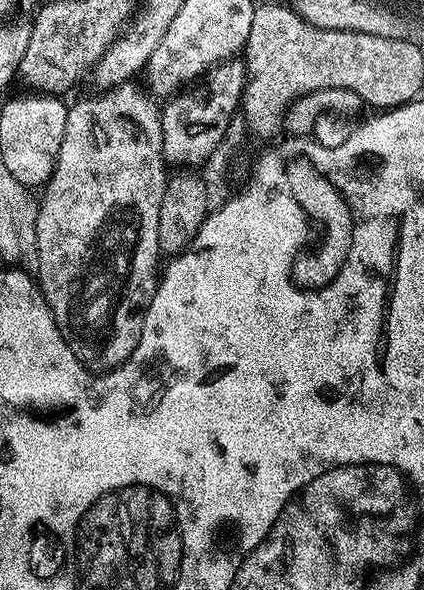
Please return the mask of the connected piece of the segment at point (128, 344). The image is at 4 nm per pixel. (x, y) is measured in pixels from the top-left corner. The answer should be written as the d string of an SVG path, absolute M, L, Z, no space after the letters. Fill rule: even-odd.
M135 80L121 82L118 86L100 89L100 94L95 94L92 98L83 98L80 102L71 102L68 105L65 136L61 141L60 154L55 157L55 170L45 185L47 195L44 196L43 203L39 208L37 207L35 215L37 252L39 253L37 269L39 290L45 296L49 308L53 312L61 336L71 346L77 360L92 372L115 370L122 362L131 359L131 353L141 340L141 328L145 324L147 309L155 295L157 271L161 266L157 220L161 217L161 196L165 196L169 177L169 163L163 157L163 115L160 103L155 103L156 99L146 89L143 91L137 83L138 81Z

